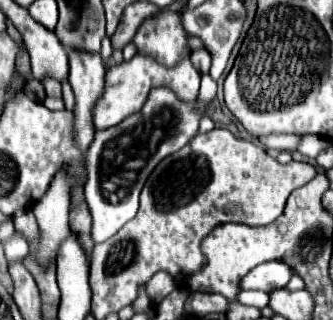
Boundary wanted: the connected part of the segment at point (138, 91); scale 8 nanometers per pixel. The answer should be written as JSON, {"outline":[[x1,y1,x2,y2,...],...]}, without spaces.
{"outline":[[187,46,183,60,175,66,163,66,147,54,135,54,129,62,111,66,107,70,107,92,103,94,103,100,99,100,99,106,95,106,95,128,97,130,111,128,111,126,119,124,123,118,127,118,131,112,137,112,145,104,147,92,155,86,175,88,175,92,185,96,185,100,195,100,197,94,199,94,201,74,191,64,189,54,191,54,191,48]]}

